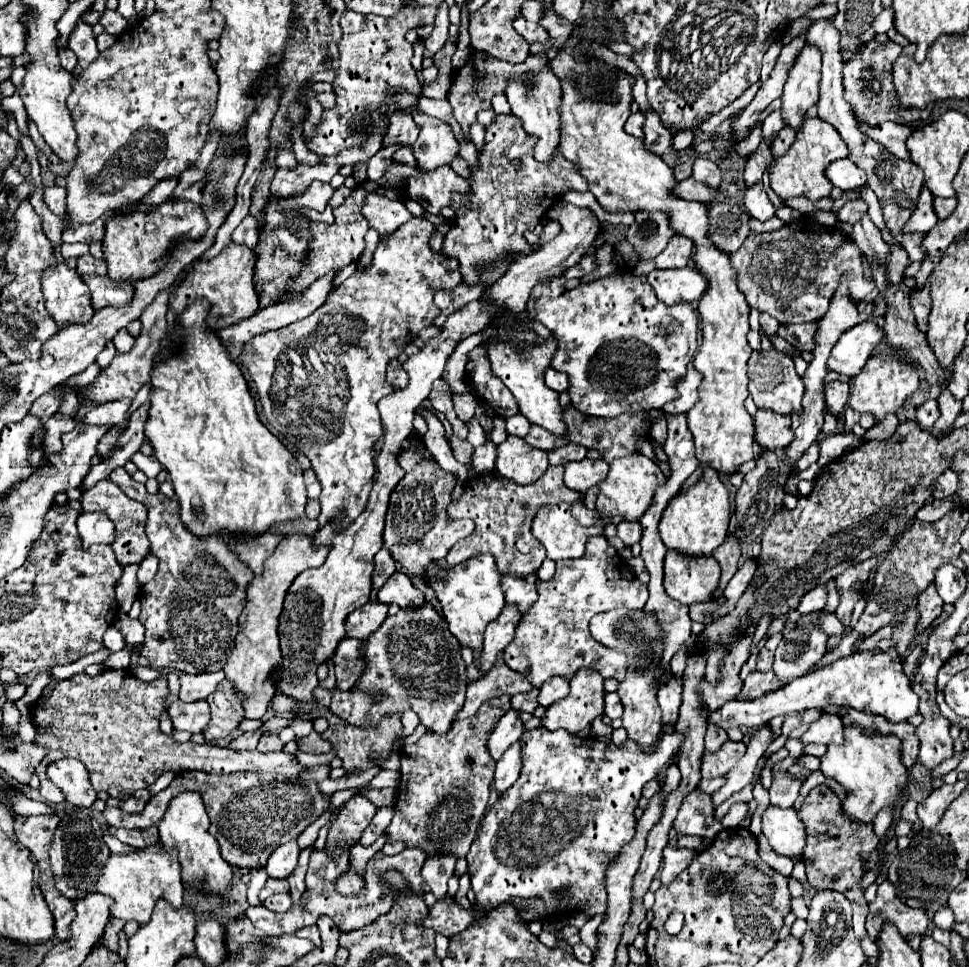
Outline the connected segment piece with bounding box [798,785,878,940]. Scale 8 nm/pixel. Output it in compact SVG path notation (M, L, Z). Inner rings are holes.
M818 785L806 795L802 807L798 809L798 817L804 821L806 833L808 833L808 845L804 849L802 861L806 865L810 887L836 889L854 903L852 929L855 936L861 940L867 935L865 923L868 903L864 899L864 889L860 887L860 881L866 873L864 863L878 845L878 837L874 829L870 825L854 825L854 821L846 821L846 817L842 817L840 799L828 785Z

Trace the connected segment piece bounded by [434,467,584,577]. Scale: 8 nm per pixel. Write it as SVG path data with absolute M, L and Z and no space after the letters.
M548 467L546 473L532 485L514 485L514 481L502 477L500 473L484 473L474 481L464 483L464 495L458 503L452 503L448 513L454 519L472 519L476 529L466 541L454 545L444 559L438 559L438 567L452 569L470 559L470 555L490 553L496 557L496 565L500 573L510 573L518 577L526 577L528 573L538 571L542 561L546 559L544 545L532 535L532 521L536 513L544 505L552 503L574 503L576 499L584 499L580 491L568 489L564 485L564 467Z

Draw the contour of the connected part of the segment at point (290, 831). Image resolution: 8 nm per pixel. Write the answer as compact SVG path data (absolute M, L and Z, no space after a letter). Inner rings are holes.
M190 771L190 773L180 773L180 775L176 775L174 777L174 781L170 783L170 787L166 787L164 791L160 791L160 793L156 793L148 803L146 803L146 807L144 807L144 811L142 813L138 813L138 815L128 815L128 813L124 813L122 809L114 809L114 807L106 807L104 809L104 817L106 817L106 821L108 821L108 825L114 825L114 827L124 827L124 829L148 829L148 827L152 827L152 825L160 825L160 821L162 821L162 817L164 817L164 813L166 813L166 807L168 807L168 803L178 795L178 793L182 793L182 791L200 791L200 795L202 795L202 799L204 799L204 807L206 807L206 813L208 815L212 815L212 835L218 839L218 843L220 843L220 849L222 849L222 855L234 865L234 861L236 861L236 867L248 867L248 869L260 869L260 867L264 867L266 865L266 861L268 861L268 857L270 857L270 853L278 847L278 845L282 845L282 843L286 843L286 841L290 841L290 839L294 839L294 837L298 837L310 823L314 823L320 815L322 815L322 811L330 805L330 797L326 797L326 795L322 795L320 791L318 791L318 785L314 783L314 781L304 781L304 779L298 779L298 777L282 777L282 775L270 775L270 773L230 773L230 775L212 775L212 773L202 773L202 771Z

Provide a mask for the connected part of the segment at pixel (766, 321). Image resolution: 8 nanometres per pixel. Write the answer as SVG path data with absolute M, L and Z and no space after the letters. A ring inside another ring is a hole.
M760 313L760 325L762 325L764 333L768 333L768 335L772 335L772 337L778 335L780 323L774 321L774 317L770 317L770 315L766 315L766 313Z

